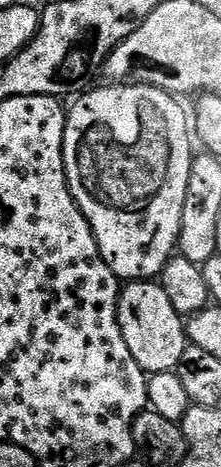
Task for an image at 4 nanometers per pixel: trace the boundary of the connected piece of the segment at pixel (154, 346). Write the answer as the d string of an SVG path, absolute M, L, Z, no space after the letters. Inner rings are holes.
M135 280L134 283L137 287L146 287L146 289L130 289L125 286L121 292L126 299L120 299L119 325L126 337L126 343L130 345L134 359L138 361L139 367L144 372L173 372L181 364L183 353L188 346L188 329L185 320L174 309L162 284L153 280ZM148 289L152 291L152 297L144 297L148 295Z

